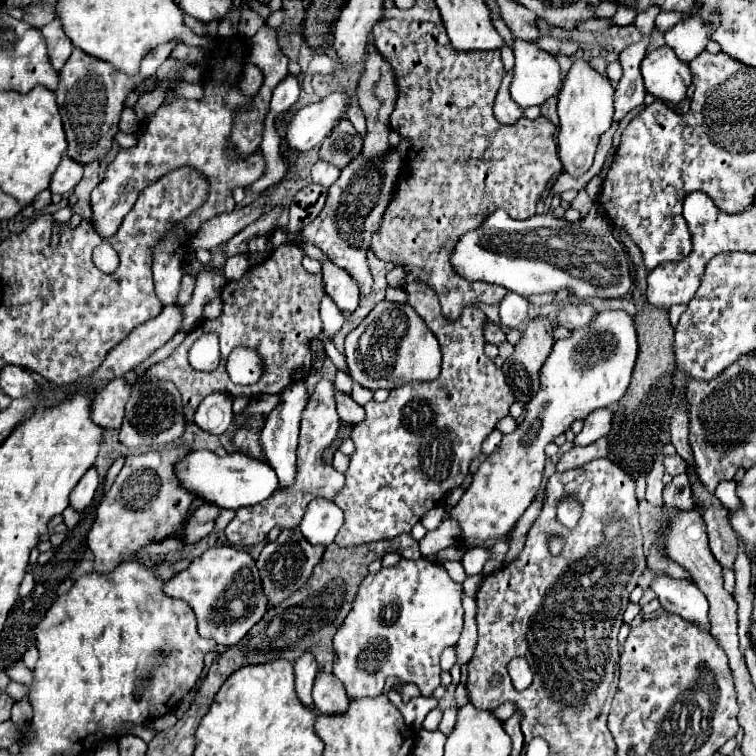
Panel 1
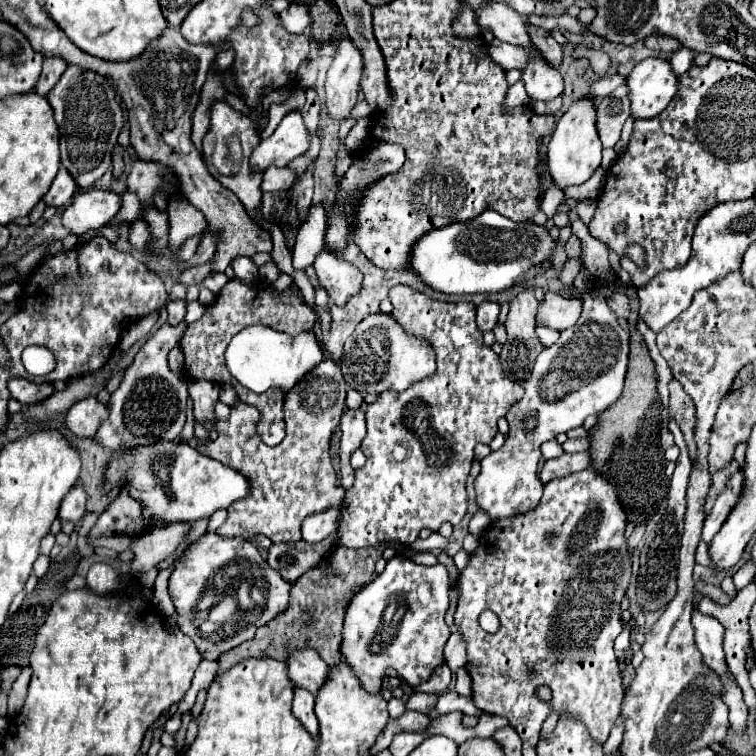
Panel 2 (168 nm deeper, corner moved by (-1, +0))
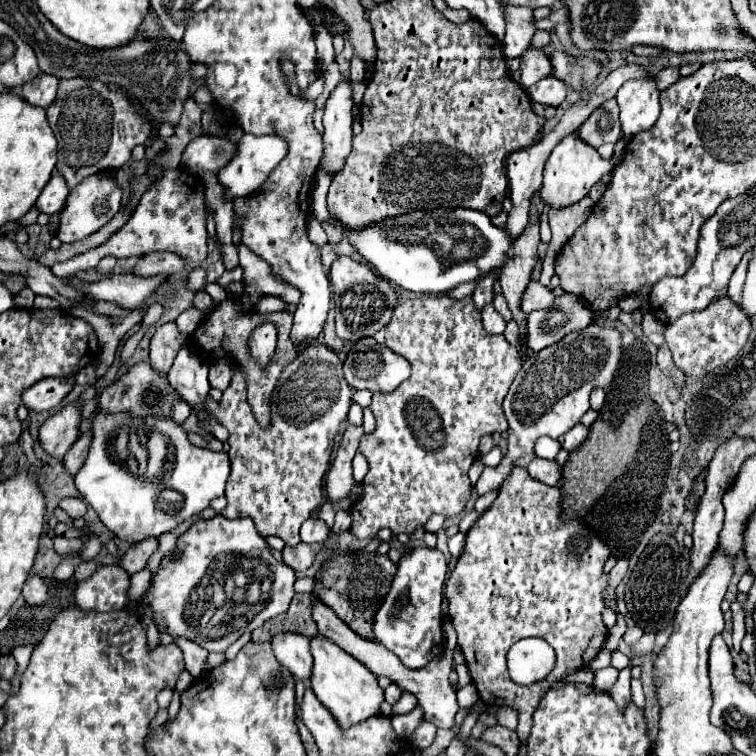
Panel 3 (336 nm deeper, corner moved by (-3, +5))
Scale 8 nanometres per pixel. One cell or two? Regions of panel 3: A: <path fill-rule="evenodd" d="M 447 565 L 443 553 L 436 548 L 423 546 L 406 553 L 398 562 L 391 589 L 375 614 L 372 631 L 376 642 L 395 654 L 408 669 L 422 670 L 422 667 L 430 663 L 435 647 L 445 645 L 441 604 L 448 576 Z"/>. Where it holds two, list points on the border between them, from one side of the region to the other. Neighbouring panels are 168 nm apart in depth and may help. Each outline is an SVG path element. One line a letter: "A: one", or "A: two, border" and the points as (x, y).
A: one

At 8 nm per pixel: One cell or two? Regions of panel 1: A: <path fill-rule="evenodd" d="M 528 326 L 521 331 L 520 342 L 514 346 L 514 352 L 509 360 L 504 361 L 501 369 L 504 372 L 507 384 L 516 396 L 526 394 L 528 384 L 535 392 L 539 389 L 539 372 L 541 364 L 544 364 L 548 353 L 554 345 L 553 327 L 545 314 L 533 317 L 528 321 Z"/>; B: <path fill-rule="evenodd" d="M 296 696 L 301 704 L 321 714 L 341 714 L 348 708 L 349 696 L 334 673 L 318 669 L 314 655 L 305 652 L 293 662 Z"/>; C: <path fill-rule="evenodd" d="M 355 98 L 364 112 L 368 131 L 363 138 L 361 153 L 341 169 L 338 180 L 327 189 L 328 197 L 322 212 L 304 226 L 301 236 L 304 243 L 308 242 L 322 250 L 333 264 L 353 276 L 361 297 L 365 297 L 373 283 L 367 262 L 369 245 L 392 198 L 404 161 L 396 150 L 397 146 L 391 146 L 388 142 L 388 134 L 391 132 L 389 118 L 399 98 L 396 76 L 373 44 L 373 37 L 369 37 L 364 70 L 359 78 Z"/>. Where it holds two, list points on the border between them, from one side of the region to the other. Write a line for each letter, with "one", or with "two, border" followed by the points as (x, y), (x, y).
A: one
B: two, border (319, 670), (315, 674), (311, 688), (311, 698), (316, 709)
C: two, border (391, 146), (382, 155), (368, 157), (361, 153)

